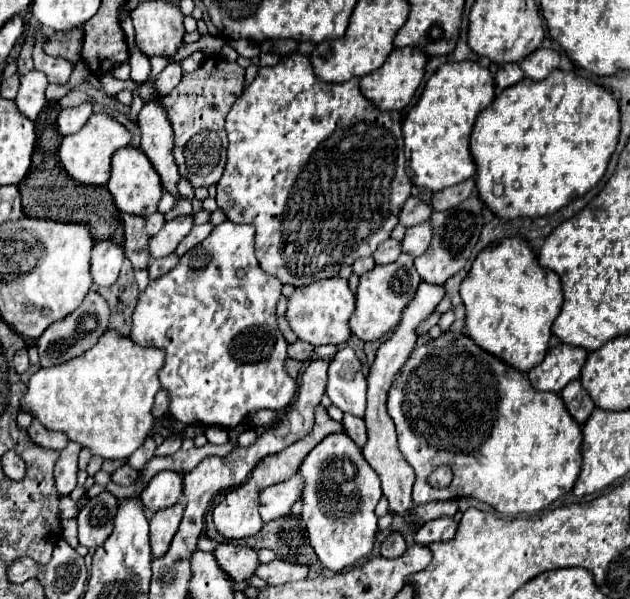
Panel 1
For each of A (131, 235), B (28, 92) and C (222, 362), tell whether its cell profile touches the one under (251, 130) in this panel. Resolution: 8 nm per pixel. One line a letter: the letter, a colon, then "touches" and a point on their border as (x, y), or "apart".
A: apart
B: apart
C: touches (253, 249)

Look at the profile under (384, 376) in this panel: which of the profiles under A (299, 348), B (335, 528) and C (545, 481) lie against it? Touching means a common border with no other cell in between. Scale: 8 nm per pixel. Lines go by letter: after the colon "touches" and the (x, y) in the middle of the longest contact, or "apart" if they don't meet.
A: apart
B: touches (374, 471)
C: touches (395, 427)

